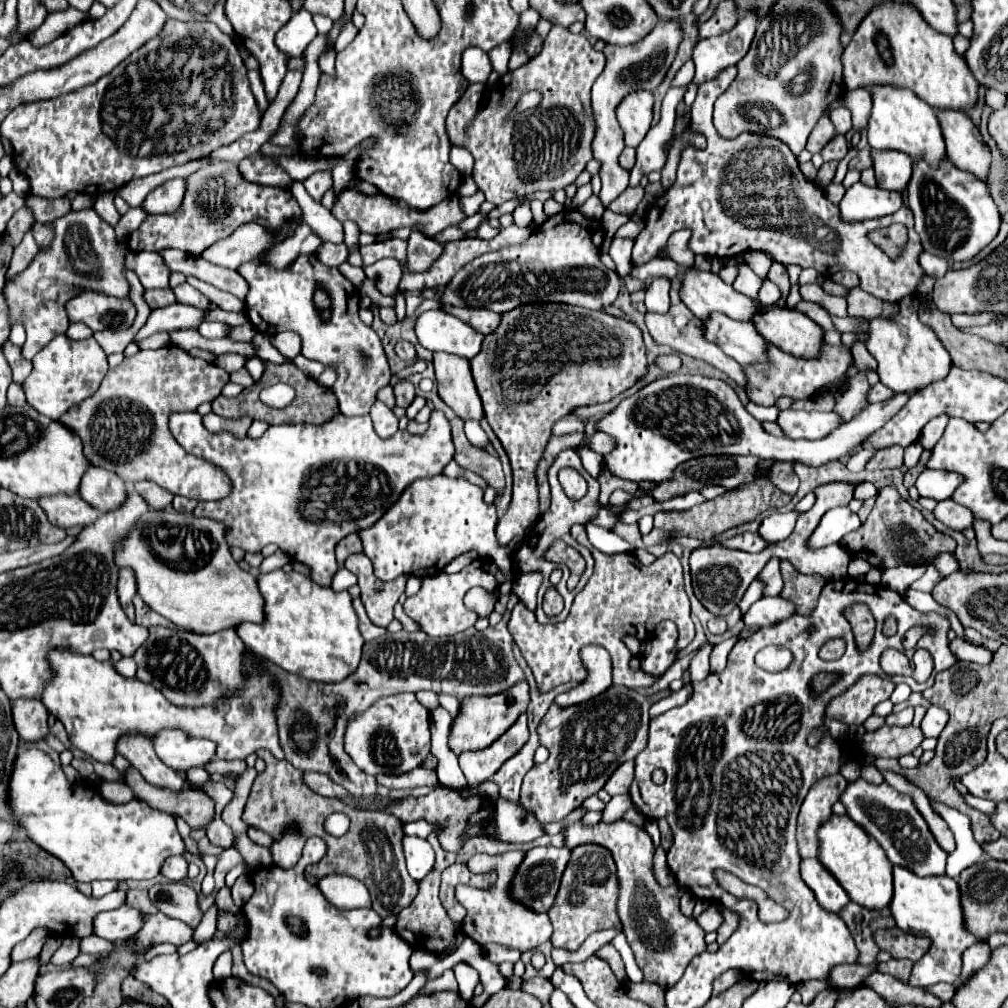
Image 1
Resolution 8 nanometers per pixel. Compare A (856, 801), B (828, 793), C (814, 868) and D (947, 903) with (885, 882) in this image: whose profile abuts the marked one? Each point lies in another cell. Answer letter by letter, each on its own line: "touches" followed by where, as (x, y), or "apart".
A: touches (873, 837)
B: touches (817, 834)
C: touches (835, 878)
D: touches (893, 887)

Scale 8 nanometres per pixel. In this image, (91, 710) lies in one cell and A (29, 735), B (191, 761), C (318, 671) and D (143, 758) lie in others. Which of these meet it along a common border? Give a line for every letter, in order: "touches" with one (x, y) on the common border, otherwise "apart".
A: touches (45, 706)
B: touches (190, 736)
C: touches (256, 652)
D: touches (131, 734)

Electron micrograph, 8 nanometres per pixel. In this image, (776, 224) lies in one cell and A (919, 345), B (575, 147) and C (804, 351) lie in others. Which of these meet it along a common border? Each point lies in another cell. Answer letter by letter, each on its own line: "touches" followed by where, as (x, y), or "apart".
A: touches (908, 297)
B: apart
C: apart

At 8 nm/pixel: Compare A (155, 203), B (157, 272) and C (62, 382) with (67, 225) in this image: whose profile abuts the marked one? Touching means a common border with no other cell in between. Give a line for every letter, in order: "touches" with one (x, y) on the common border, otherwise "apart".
A: apart
B: touches (124, 260)
C: touches (47, 342)

